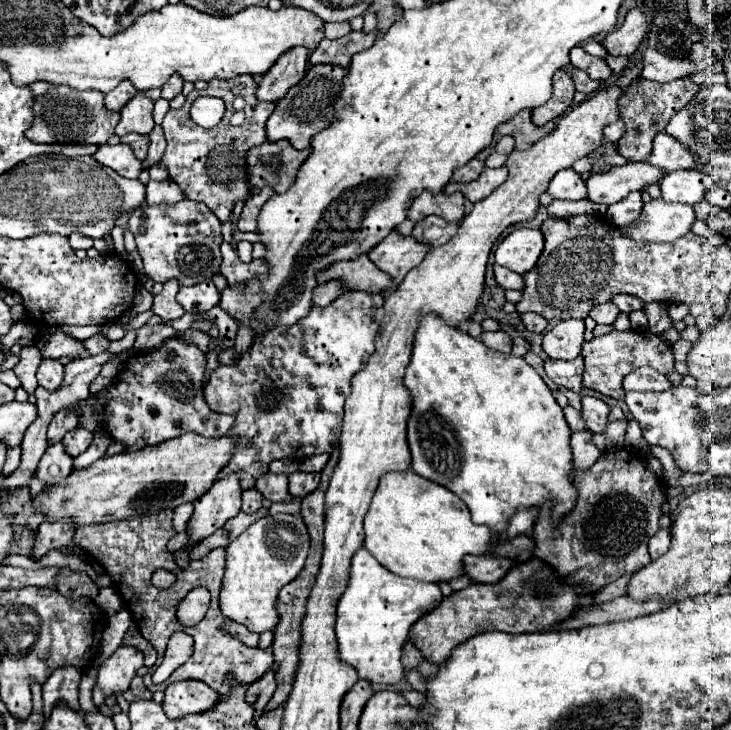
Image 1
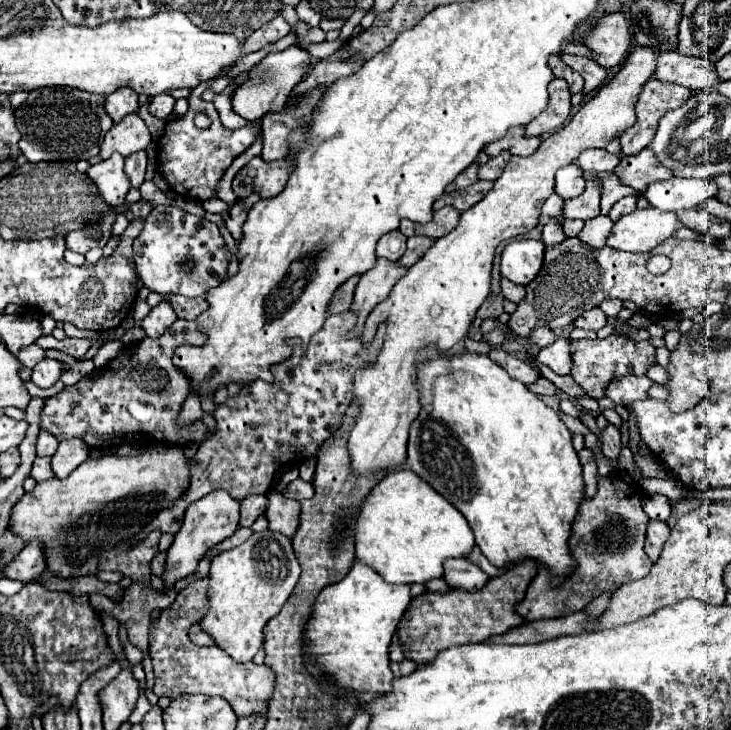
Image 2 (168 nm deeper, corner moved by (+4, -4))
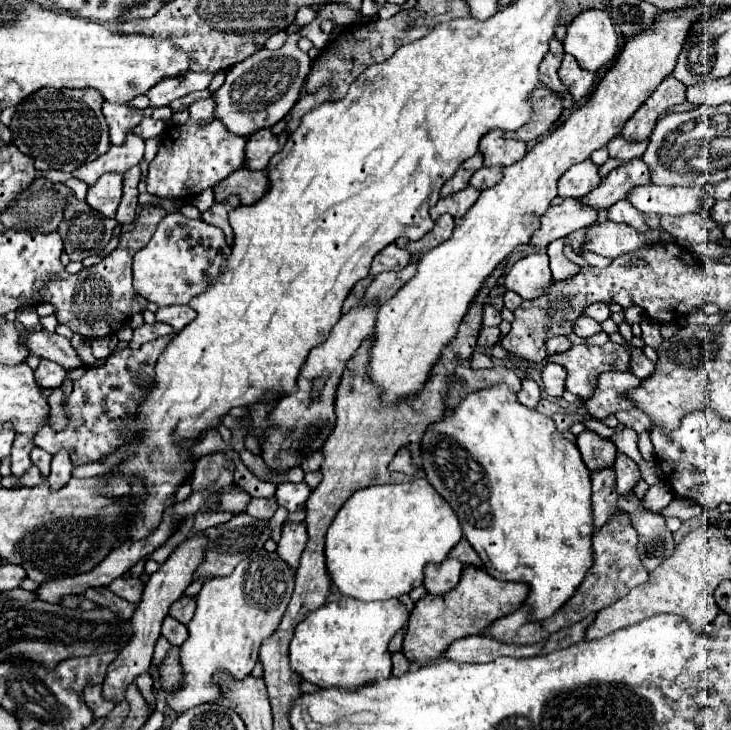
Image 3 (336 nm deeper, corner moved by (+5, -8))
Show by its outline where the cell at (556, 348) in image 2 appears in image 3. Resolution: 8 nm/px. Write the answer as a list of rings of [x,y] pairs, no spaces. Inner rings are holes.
[[[547,364],[541,372],[545,392],[551,398],[561,398],[565,392],[565,370],[559,364]]]

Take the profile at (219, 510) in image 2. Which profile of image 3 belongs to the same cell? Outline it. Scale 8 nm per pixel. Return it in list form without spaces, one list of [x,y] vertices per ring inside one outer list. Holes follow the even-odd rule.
[[[195,534],[189,540],[185,540],[171,556],[165,564],[161,564],[161,568],[151,574],[149,582],[145,584],[145,592],[143,592],[143,600],[139,602],[137,612],[133,614],[133,638],[127,644],[127,648],[123,648],[117,658],[109,664],[107,668],[107,676],[103,682],[103,696],[107,696],[107,700],[111,700],[113,704],[123,700],[123,692],[127,690],[129,684],[135,682],[137,676],[149,672],[151,660],[153,660],[153,648],[157,638],[161,636],[161,624],[163,618],[167,616],[171,604],[175,600],[179,600],[183,596],[183,592],[187,590],[187,586],[191,584],[191,576],[195,572],[195,568],[199,566],[199,562],[203,560],[203,548],[205,548],[207,540],[203,538],[203,534]]]

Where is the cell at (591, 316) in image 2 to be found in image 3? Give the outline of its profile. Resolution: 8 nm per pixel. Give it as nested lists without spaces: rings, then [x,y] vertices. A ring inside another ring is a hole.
[[[579,316],[579,318],[575,320],[575,324],[573,324],[573,332],[575,332],[579,338],[589,338],[589,336],[601,332],[601,326],[599,326],[595,320],[591,320],[589,316]]]

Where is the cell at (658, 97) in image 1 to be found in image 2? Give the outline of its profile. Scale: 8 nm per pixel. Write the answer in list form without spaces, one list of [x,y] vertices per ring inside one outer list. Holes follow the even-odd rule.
[[[648,80],[642,86],[642,92],[636,102],[638,120],[632,128],[628,128],[620,136],[622,154],[634,156],[642,148],[646,148],[656,134],[660,118],[666,112],[680,108],[690,98],[690,94],[692,92],[684,86],[668,84],[668,82],[660,82],[660,80]]]

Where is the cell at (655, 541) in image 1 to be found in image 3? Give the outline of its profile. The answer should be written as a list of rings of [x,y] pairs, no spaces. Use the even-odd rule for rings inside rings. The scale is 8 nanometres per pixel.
[[[635,496],[635,500],[627,500],[621,510],[625,510],[631,516],[631,526],[639,534],[639,560],[645,564],[649,572],[653,572],[663,560],[671,558],[675,552],[673,534],[665,526],[665,518],[659,514],[649,512],[641,500]]]

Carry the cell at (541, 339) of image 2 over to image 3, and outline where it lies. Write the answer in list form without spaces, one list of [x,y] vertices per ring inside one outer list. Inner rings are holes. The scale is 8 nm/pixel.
[[[553,336],[547,340],[547,352],[549,354],[559,354],[559,352],[565,352],[573,346],[573,342],[567,338],[567,336]]]

